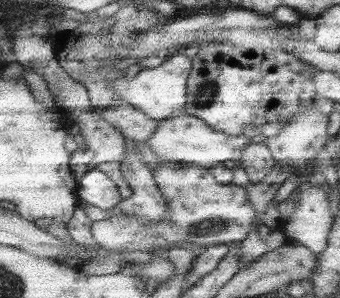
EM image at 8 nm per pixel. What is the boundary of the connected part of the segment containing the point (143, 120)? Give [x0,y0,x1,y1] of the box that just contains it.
[99,104,159,144]

